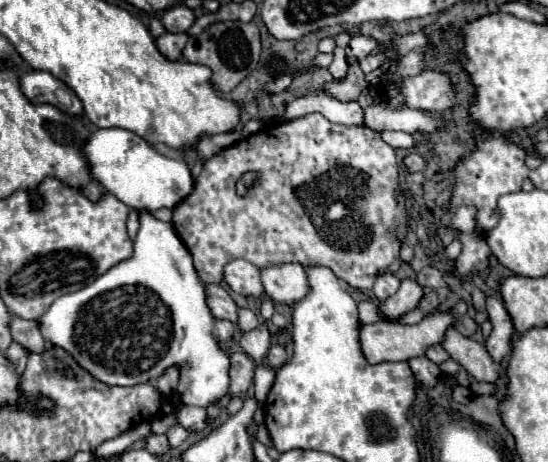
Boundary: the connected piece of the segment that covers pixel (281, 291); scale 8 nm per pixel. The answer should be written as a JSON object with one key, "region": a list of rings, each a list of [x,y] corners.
{"region":[[[285,263],[261,269],[261,281],[265,293],[281,305],[291,307],[309,293],[307,269],[299,263]]]}

